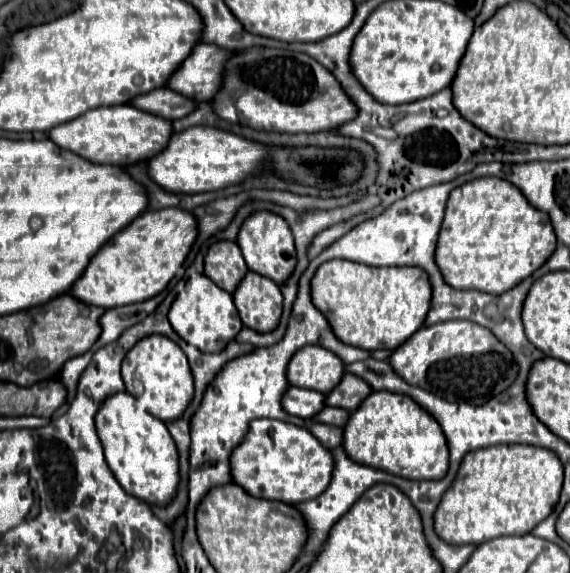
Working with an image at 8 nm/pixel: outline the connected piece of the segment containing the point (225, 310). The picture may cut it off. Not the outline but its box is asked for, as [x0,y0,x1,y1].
[168,274,242,354]

